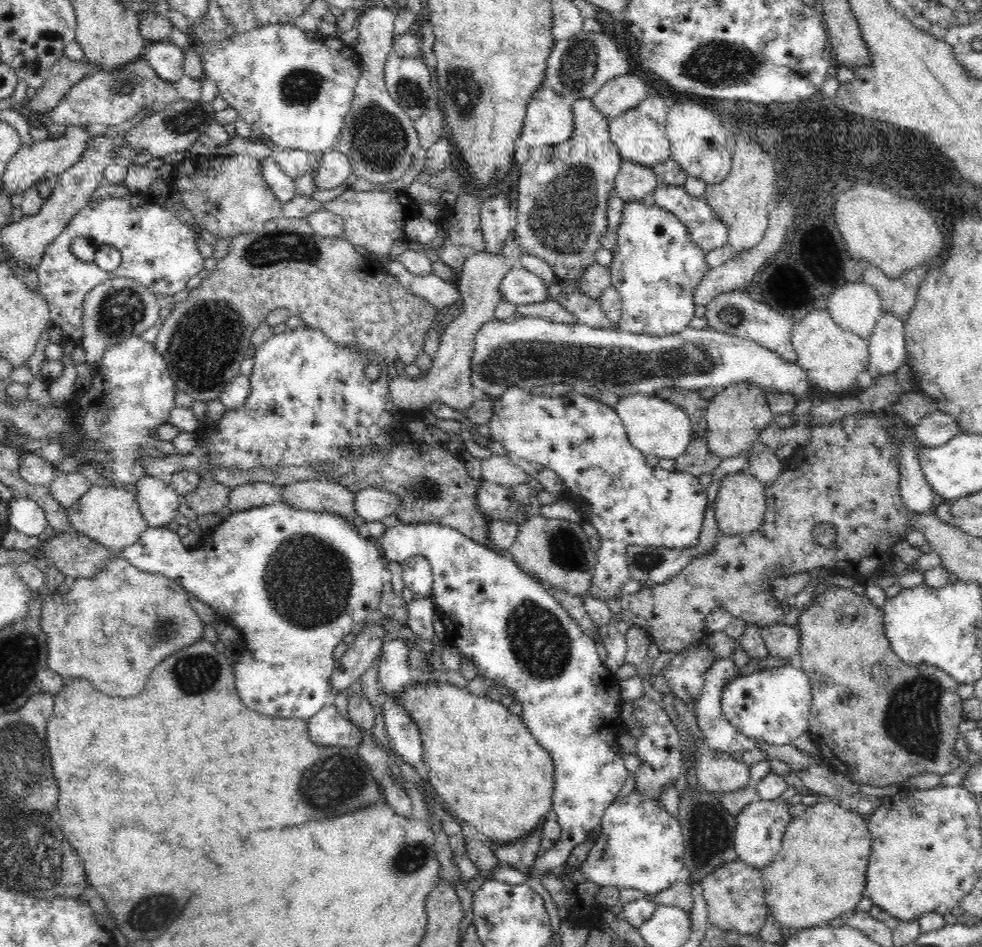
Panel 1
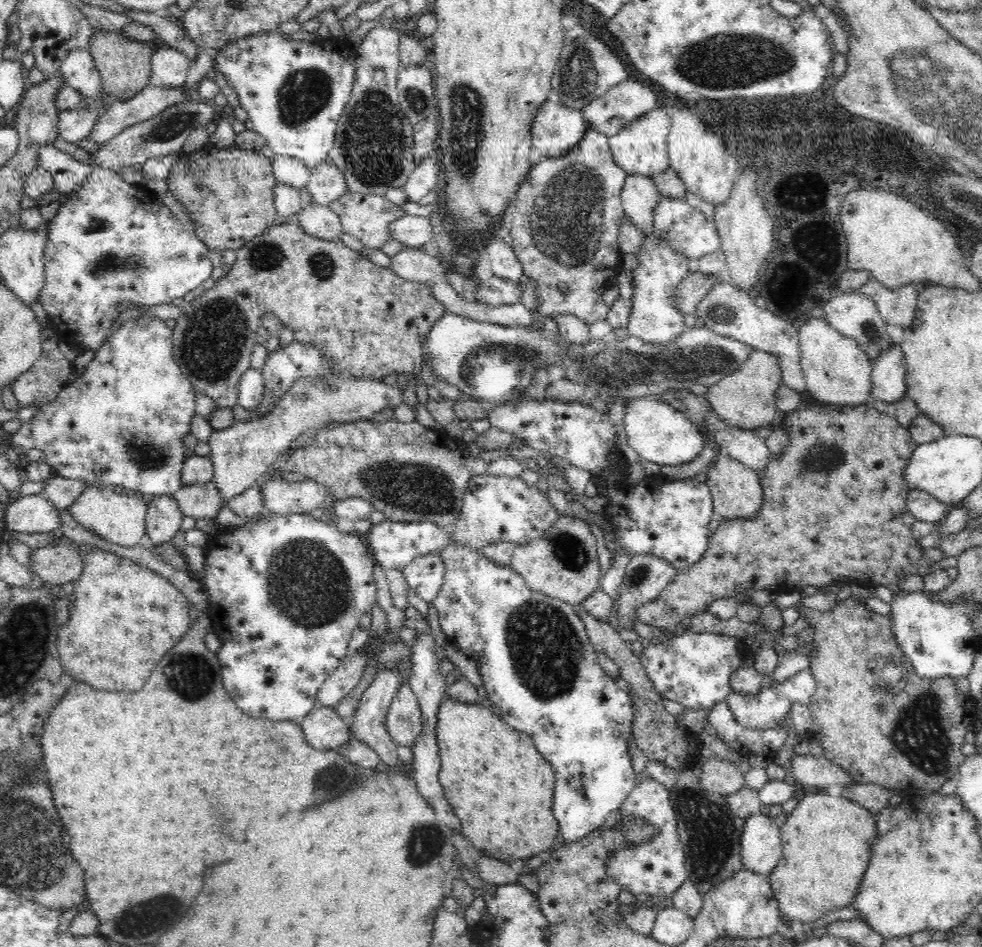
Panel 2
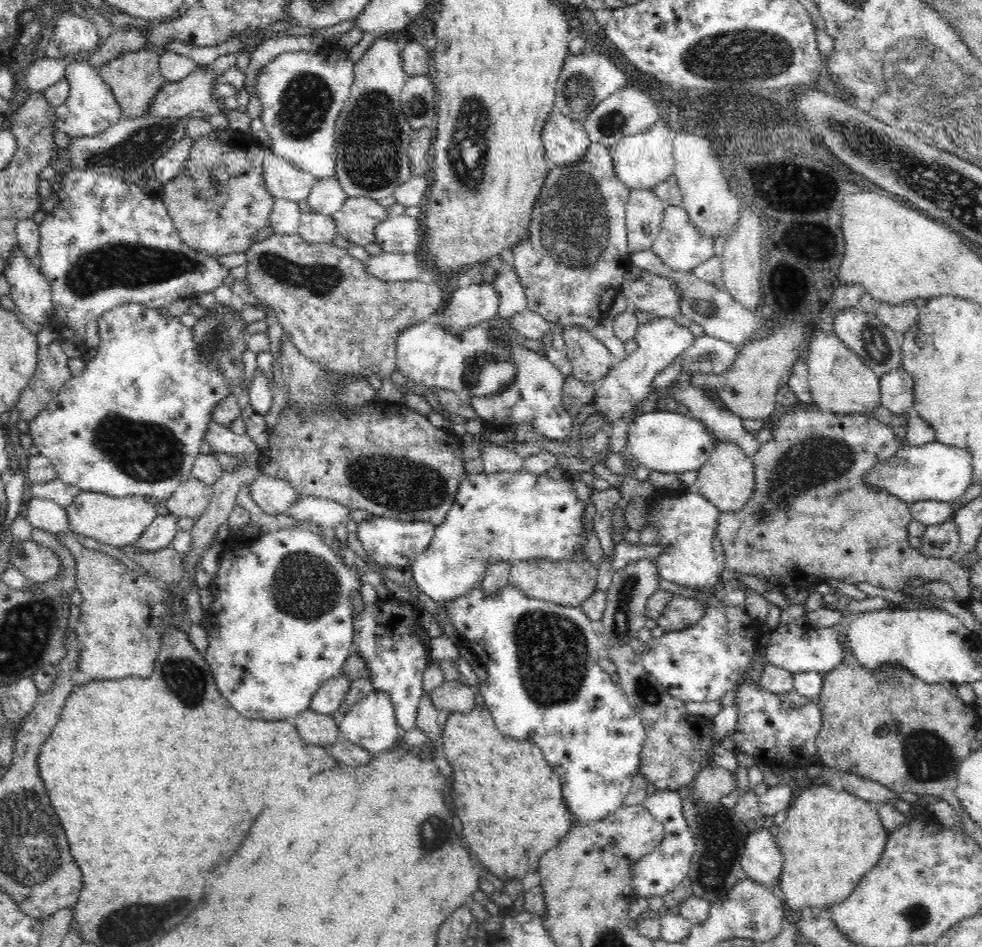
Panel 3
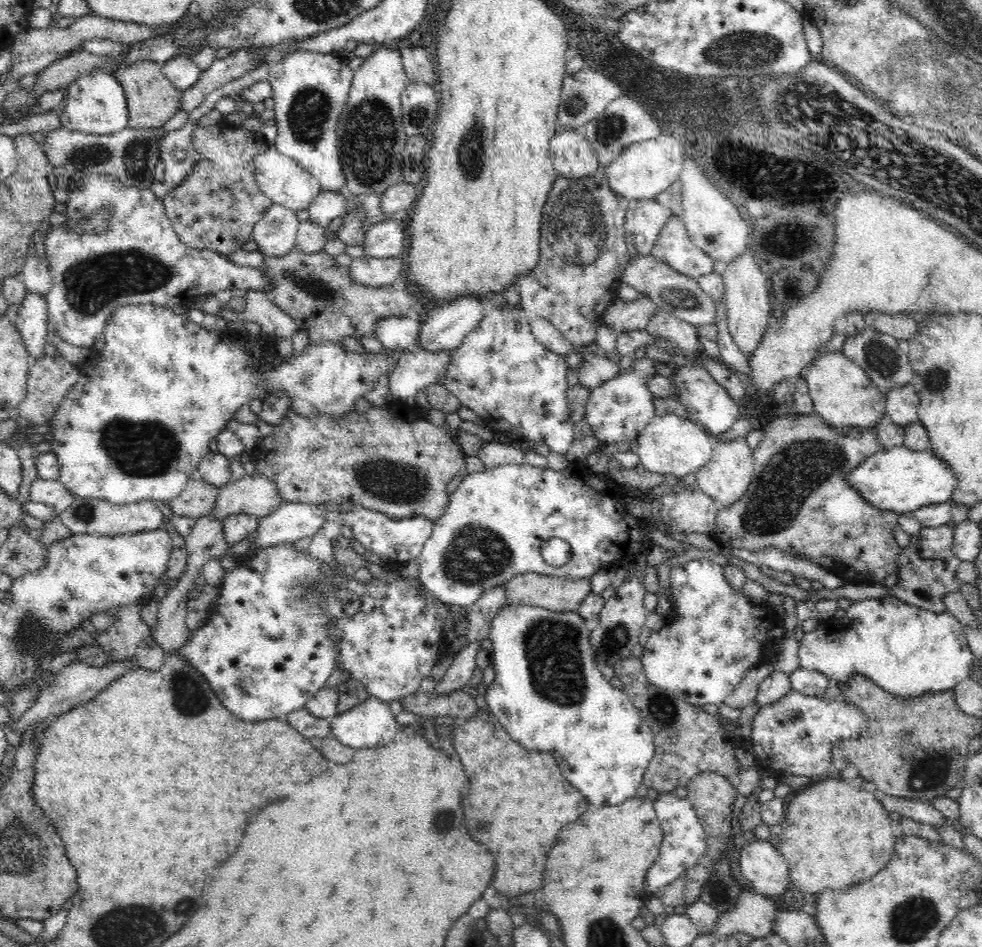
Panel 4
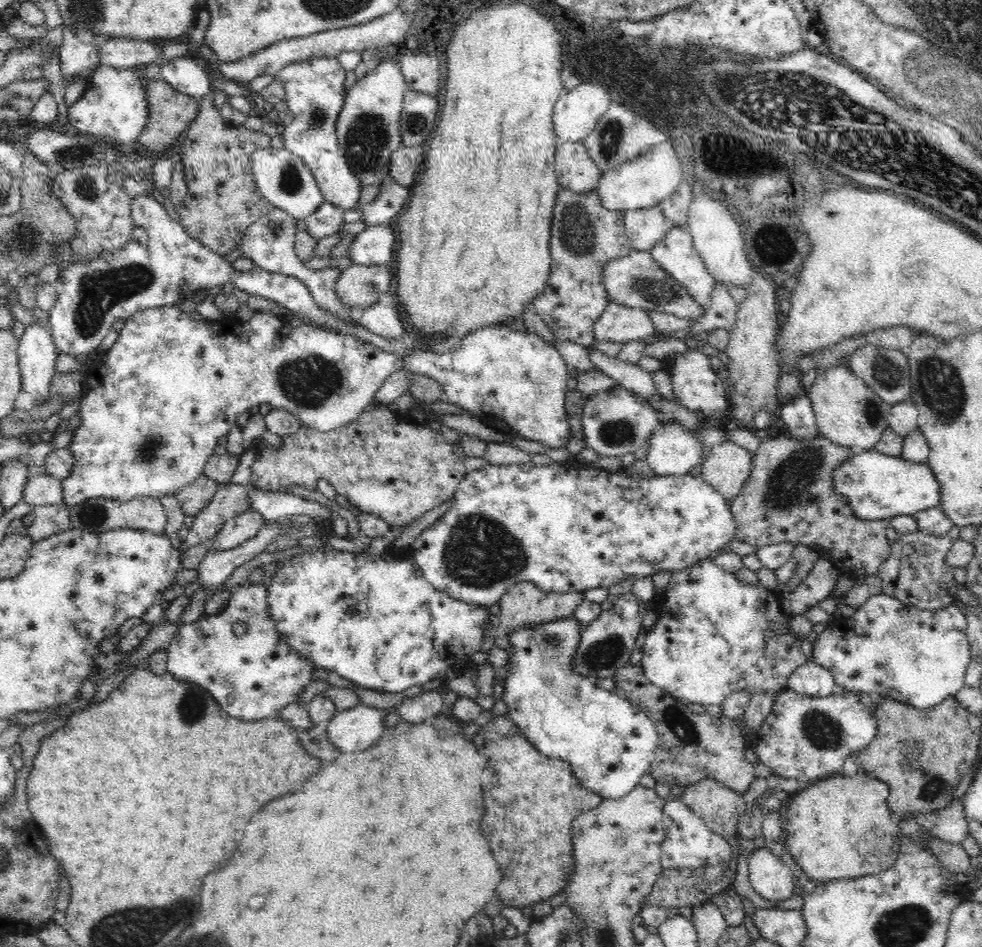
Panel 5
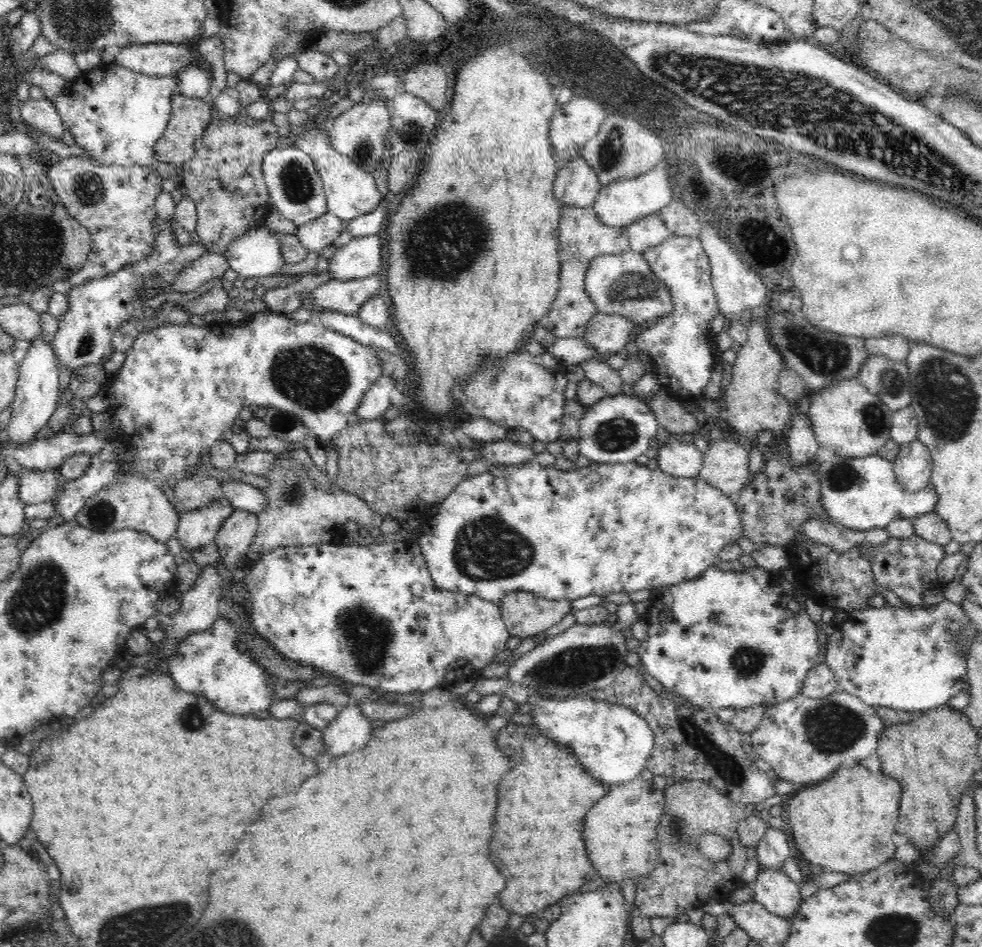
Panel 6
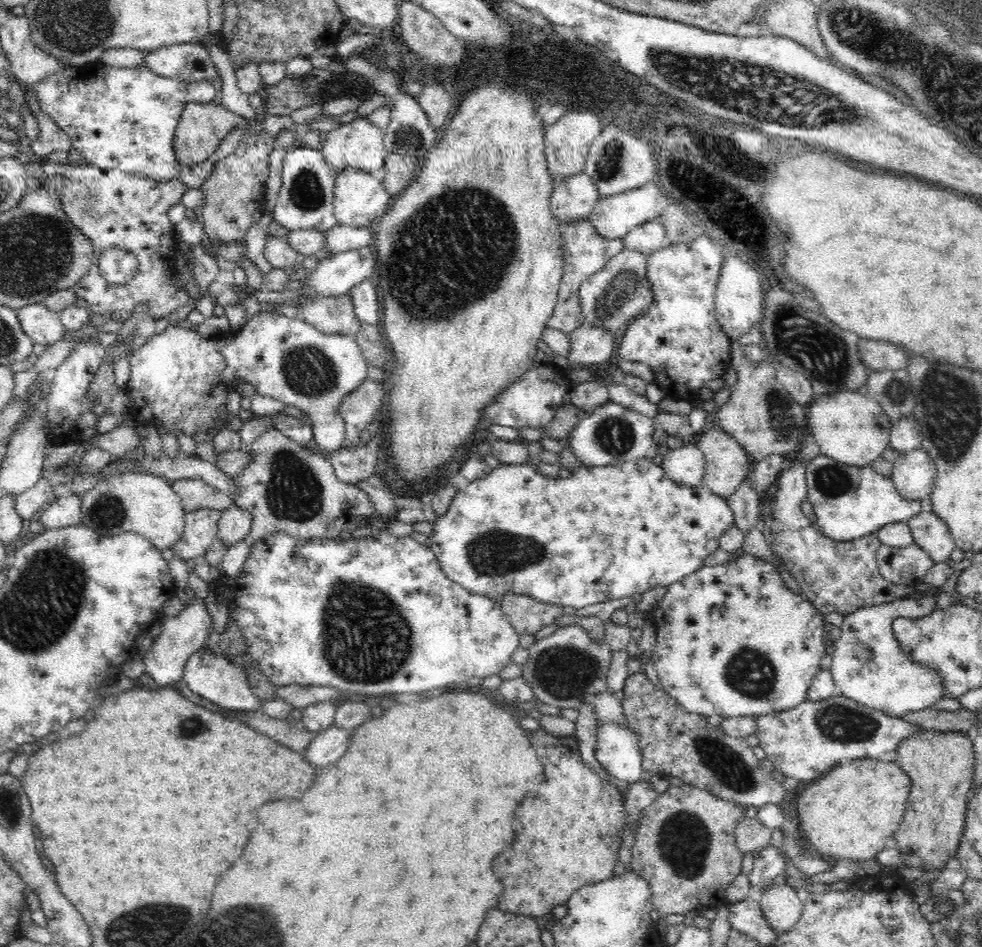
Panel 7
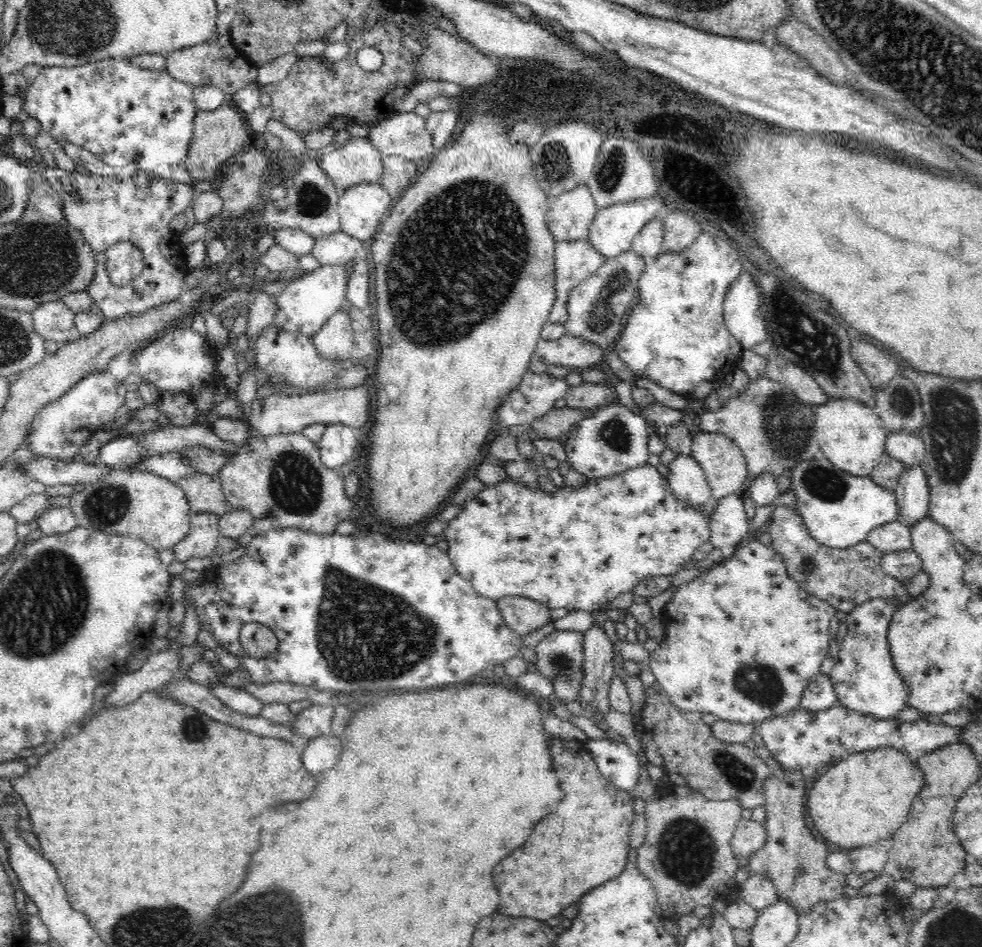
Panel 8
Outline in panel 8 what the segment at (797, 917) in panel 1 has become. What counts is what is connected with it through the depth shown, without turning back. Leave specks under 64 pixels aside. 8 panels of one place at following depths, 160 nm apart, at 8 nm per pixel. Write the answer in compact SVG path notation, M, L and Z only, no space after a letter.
M881 747L868 752L856 752L831 765L820 778L817 778L807 794L807 816L815 834L828 844L838 845L842 849L858 849L872 846L881 840L887 840L899 830L900 825L911 812L913 798L924 786L924 773L916 767L907 752L890 747Z

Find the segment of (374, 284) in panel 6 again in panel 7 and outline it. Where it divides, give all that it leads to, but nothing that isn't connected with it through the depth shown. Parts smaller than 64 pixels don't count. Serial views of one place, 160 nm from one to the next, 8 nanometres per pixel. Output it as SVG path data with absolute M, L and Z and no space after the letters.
M350 293L342 296L316 296L300 302L300 317L326 334L346 335L357 318Z

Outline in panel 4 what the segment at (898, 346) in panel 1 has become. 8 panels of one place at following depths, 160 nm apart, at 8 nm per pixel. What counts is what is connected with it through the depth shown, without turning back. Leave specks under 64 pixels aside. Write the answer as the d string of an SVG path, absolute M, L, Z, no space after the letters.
M912 383L891 388L886 394L885 414L901 427L919 418L919 398Z

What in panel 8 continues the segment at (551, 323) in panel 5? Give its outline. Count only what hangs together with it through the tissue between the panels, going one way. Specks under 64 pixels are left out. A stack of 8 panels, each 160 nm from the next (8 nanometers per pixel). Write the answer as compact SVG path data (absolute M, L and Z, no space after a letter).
M589 238L576 240L576 242L560 242L555 247L555 290L556 299L548 320L556 324L564 324L568 320L568 300L572 290L577 285L583 284L589 276L594 275L606 262L607 257L600 255L592 247Z

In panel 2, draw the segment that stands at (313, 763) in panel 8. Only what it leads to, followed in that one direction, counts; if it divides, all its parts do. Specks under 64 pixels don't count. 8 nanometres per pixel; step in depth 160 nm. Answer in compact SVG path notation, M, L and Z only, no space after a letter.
M379 668L374 680L364 691L356 717L349 720L352 735L364 744L370 745L379 754L382 769L394 769L400 766L398 745L392 741L386 729L386 714L390 710L390 704L396 697L400 684L402 684L402 677L396 669Z

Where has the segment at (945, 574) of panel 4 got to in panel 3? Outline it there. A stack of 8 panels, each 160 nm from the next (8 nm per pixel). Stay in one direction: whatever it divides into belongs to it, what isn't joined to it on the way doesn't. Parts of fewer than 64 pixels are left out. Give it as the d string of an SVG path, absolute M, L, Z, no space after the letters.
M953 520L927 526L920 540L922 555L950 558L960 550L960 531Z

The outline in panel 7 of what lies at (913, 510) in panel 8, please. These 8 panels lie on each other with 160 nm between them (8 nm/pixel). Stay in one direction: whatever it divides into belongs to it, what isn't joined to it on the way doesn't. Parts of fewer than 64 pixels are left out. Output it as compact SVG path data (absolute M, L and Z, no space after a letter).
M922 448L900 453L892 464L891 479L897 491L908 500L931 498L936 480L936 463Z

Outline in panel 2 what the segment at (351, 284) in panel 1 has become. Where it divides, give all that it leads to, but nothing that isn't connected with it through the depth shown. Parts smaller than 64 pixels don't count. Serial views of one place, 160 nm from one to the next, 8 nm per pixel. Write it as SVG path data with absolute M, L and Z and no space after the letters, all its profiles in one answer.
M298 221L276 222L263 234L252 238L236 251L236 262L212 288L205 290L194 302L182 303L182 307L183 313L176 319L172 331L176 364L197 394L209 396L217 406L238 404L238 383L242 374L251 368L254 344L258 342L256 331L266 312L278 315L282 326L293 330L294 339L320 347L320 351L331 358L333 368L341 374L379 381L392 372L398 375L405 372L408 379L414 374L420 402L426 405L429 400L427 385L420 373L422 346L434 323L445 314L444 305L432 297L432 284L403 280L392 267L378 267L359 252L344 246L339 238L329 241L309 236Z

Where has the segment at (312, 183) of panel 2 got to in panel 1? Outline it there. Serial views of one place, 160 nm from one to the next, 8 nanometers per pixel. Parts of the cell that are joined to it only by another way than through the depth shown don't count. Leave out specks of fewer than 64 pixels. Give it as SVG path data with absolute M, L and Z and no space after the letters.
M335 146L323 152L319 166L314 172L314 183L318 190L332 190L345 184L350 174L348 155L340 153Z

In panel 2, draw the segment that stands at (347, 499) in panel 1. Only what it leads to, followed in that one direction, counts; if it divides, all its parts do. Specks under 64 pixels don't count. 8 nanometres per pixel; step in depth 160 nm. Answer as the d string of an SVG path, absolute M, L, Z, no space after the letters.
M312 479L263 481L262 494L265 511L281 515L308 514L336 502L324 485Z

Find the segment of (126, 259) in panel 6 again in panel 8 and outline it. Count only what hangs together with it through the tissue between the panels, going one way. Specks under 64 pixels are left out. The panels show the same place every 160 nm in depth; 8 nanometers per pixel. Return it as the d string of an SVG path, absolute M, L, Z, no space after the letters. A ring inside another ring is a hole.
M46 167L43 170L43 175L50 181L52 187L58 191L60 198L63 202L63 213L65 218L69 222L69 224L76 228L83 236L84 239L87 240L87 244L92 248L92 251L95 253L96 261L98 262L98 266L95 271L94 280L92 280L92 284L86 288L85 292L92 297L92 301L97 308L102 311L102 318L104 321L112 322L112 320L120 320L126 316L138 316L138 314L144 314L146 311L150 311L154 308L159 308L161 305L172 303L173 301L178 301L179 297L186 292L186 284L184 283L184 278L186 276L186 263L185 257L183 255L183 247L181 242L179 241L178 233L173 232L170 229L170 222L176 216L176 214L180 214L184 212L190 203L193 202L193 198L196 195L196 191L194 190L193 183L190 183L186 179L181 179L178 181L175 180L164 180L162 178L156 178L154 175L150 175L147 172L141 171L138 175L132 177L132 179L128 179L127 181L119 181L116 178L112 178L109 176L100 176L90 173L89 175L86 174L86 171L79 172L79 171L68 171L64 170L60 167ZM118 242L132 242L134 246L140 248L142 250L144 256L144 269L142 270L139 278L136 280L134 284L127 285L127 286L116 286L110 283L110 278L108 278L108 273L106 271L106 250L110 248L110 246L114 246L114 244L118 244Z

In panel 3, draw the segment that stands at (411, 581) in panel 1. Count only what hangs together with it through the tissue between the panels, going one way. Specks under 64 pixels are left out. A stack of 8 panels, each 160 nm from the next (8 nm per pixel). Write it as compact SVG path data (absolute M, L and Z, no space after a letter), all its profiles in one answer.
M520 470L520 472L492 472L492 473L480 473L477 475L467 474L457 492L456 501L451 506L450 510L444 518L444 522L434 527L434 536L432 542L428 545L428 548L420 553L420 556L416 557L416 560L410 566L413 572L412 582L417 585L417 588L422 590L424 594L427 594L437 603L442 601L449 601L464 595L467 595L471 588L475 587L476 583L480 583L484 578L487 566L494 561L506 560L510 564L514 564L516 561L525 561L528 559L550 559L552 561L559 561L562 559L571 559L571 556L578 550L583 549L586 546L586 533L584 532L582 525L582 516L584 516L585 503L582 502L577 494L572 490L570 485L570 477L565 476L560 480L551 479L545 474L530 474L527 470Z

